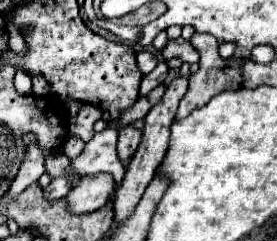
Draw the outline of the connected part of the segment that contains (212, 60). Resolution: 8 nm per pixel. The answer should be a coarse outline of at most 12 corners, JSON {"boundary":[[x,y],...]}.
{"boundary":[[212,34],[192,36],[200,68],[176,120],[218,92],[242,88],[242,64],[222,58]]}

